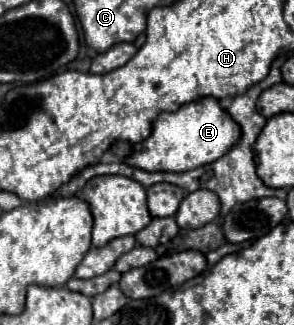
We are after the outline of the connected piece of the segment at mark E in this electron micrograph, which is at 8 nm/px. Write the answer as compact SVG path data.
M203 97L183 105L175 113L161 113L153 123L153 133L143 143L133 145L135 153L127 159L129 165L145 171L191 171L217 161L241 139L241 127L231 115L221 109L219 99Z

